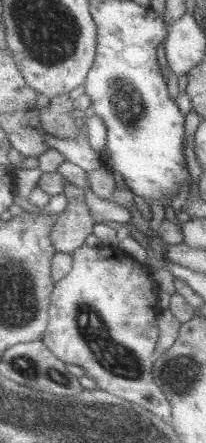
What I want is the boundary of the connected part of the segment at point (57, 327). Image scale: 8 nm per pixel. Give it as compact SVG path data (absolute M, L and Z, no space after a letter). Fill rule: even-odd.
M86 245L73 255L74 271L57 282L51 324L43 340L58 357L81 366L86 375L96 381L98 389L142 405L174 425L174 407L155 377L155 365L160 358L157 351L161 340L159 320L164 310L158 297L160 287L152 281L153 268L132 257L121 246Z

